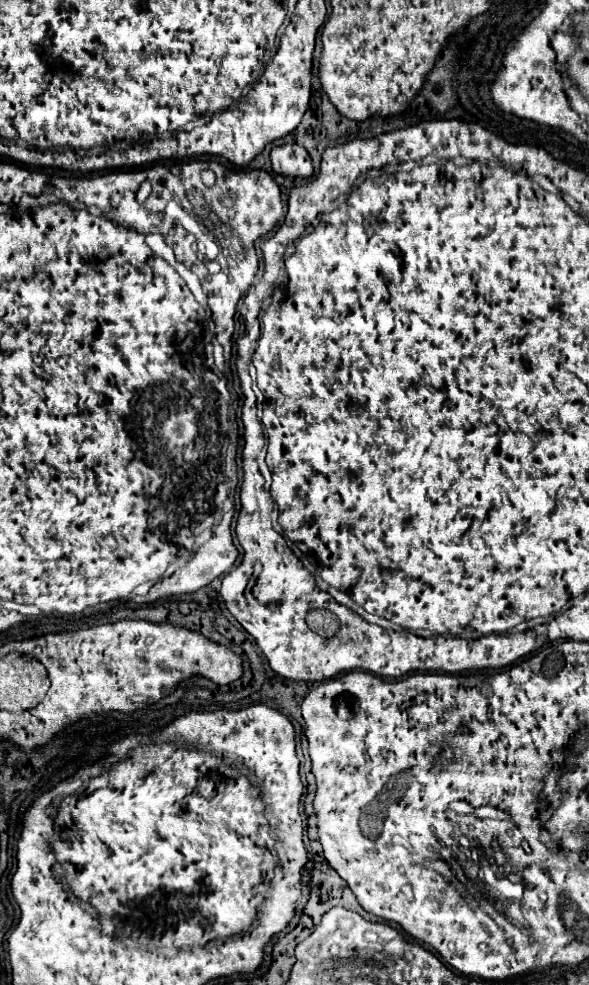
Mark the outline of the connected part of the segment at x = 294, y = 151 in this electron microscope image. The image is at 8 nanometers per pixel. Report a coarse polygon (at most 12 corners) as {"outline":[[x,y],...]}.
{"outline":[[298,144],[274,146],[272,170],[312,176],[310,154]]}

